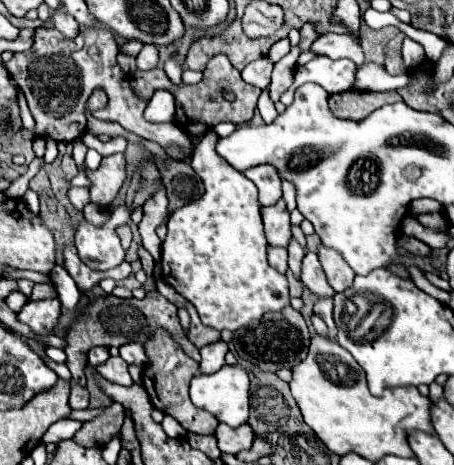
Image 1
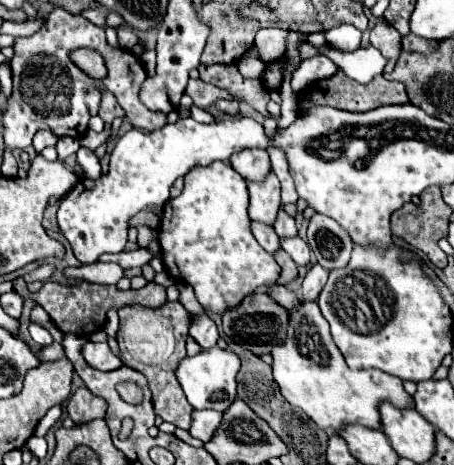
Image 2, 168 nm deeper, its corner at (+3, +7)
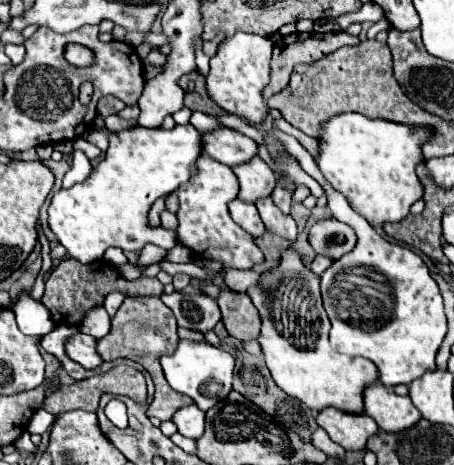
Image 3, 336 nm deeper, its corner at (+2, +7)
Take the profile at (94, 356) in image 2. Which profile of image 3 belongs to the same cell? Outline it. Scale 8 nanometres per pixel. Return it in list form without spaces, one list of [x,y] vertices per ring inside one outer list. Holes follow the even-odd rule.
[[[74,333],[72,337],[68,337],[66,345],[66,355],[80,363],[84,369],[94,369],[96,365],[102,363],[100,355],[96,353],[96,339],[92,335],[86,335],[86,333]]]

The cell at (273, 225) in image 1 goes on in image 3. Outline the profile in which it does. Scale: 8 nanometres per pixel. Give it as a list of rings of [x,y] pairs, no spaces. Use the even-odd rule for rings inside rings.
[[[252,157],[248,163],[232,167],[232,171],[240,183],[238,197],[244,201],[254,203],[260,197],[270,195],[274,189],[276,175],[260,157]]]

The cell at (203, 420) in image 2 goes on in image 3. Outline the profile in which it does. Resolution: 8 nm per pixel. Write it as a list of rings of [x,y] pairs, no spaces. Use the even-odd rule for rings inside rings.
[[[196,405],[178,409],[172,415],[172,423],[176,425],[180,435],[196,439],[200,437],[200,433],[204,433],[204,411],[200,411]]]

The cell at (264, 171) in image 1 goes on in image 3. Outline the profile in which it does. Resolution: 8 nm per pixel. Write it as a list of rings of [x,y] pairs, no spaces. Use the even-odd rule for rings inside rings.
[[[222,127],[212,133],[202,133],[202,151],[228,167],[236,167],[256,157],[258,145],[250,137]]]

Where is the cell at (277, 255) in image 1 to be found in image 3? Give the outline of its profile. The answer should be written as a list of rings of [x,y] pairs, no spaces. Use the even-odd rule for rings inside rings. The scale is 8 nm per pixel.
[[[234,199],[230,203],[230,217],[244,229],[248,231],[252,237],[260,237],[264,233],[264,223],[260,223],[260,215],[256,213],[256,205],[254,203],[246,203],[242,199]]]

